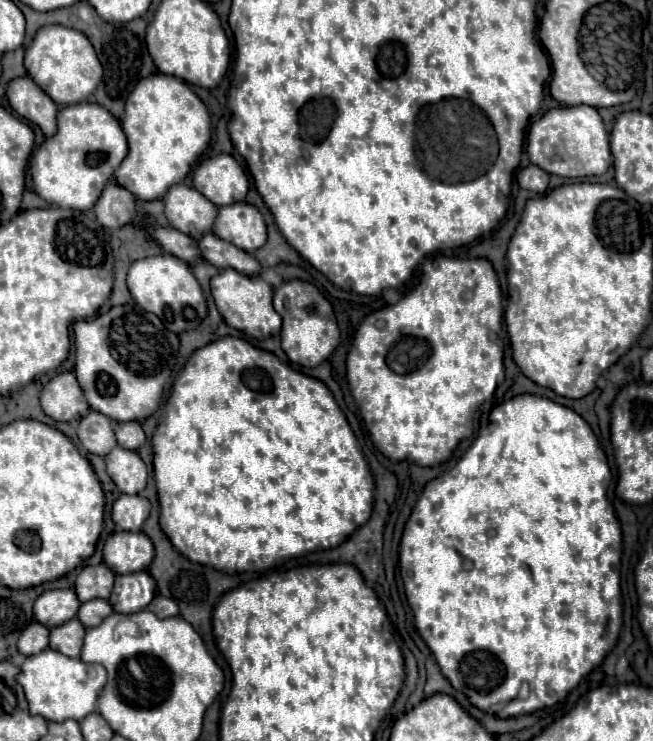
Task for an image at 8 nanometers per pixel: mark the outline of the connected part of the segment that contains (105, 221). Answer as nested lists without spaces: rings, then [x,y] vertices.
[[[108,183],[94,205],[96,219],[106,229],[120,229],[136,215],[136,199],[120,185]]]

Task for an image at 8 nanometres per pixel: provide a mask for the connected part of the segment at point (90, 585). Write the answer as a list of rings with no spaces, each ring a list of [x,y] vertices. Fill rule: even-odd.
[[[88,565],[76,577],[76,595],[80,603],[90,599],[108,599],[114,585],[114,573],[104,565]]]

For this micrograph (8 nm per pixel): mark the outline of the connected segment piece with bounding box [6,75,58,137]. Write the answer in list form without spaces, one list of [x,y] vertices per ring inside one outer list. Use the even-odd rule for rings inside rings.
[[[26,75],[8,83],[8,103],[24,119],[36,123],[46,137],[56,131],[56,103]]]

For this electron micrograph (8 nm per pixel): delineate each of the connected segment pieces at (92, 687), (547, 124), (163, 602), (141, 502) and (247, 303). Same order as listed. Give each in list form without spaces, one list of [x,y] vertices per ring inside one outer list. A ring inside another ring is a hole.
[[[44,649],[38,655],[26,657],[22,663],[18,683],[24,687],[30,715],[40,715],[46,721],[62,723],[66,719],[80,721],[96,711],[96,697],[106,683],[106,669],[102,665],[88,665],[80,659],[70,659],[58,651]]]
[[[588,105],[550,109],[528,131],[528,157],[530,163],[558,177],[578,179],[578,177],[598,177],[606,173],[612,155],[602,117],[594,107]]]
[[[156,595],[156,597],[154,597],[154,603],[150,603],[148,609],[154,611],[154,615],[158,615],[160,619],[176,617],[176,615],[178,615],[178,605],[176,605],[172,599],[166,599],[166,597],[162,597],[162,595]]]
[[[120,495],[112,507],[112,521],[122,531],[140,531],[150,515],[150,501],[142,495]]]
[[[224,269],[210,281],[212,297],[224,321],[252,339],[266,339],[280,331],[282,319],[272,307],[272,287],[262,277],[246,277],[236,269]]]

